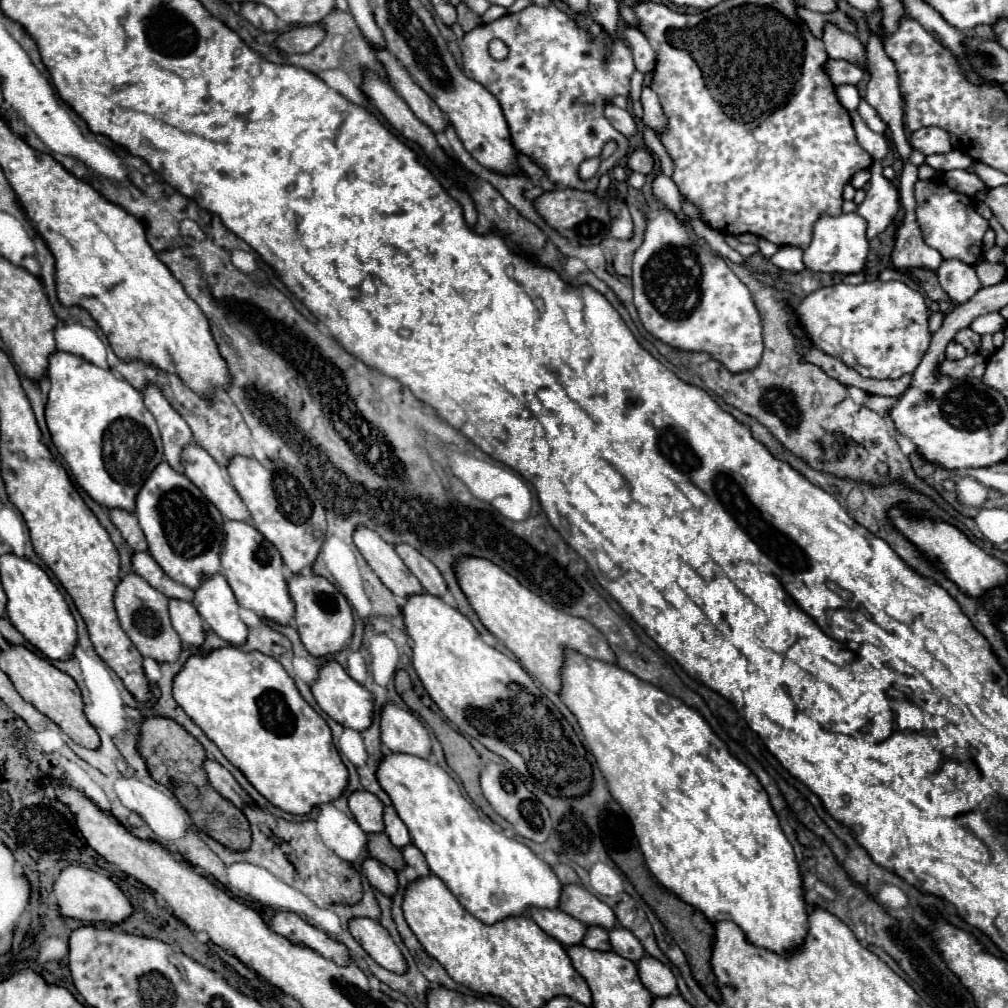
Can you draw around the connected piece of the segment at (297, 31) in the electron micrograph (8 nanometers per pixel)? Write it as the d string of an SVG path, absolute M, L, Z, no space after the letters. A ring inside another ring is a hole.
M322 26L294 28L290 32L278 34L278 38L274 40L274 48L288 54L302 54L302 52L310 52L318 42L322 42L322 38L324 38Z

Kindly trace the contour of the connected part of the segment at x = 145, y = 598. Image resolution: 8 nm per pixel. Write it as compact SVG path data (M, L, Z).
M126 574L120 578L116 592L114 592L114 604L116 604L116 614L122 624L122 630L128 634L132 644L138 648L142 656L150 656L160 662L172 662L178 658L182 642L178 634L174 634L174 628L170 626L170 618L166 614L166 602L168 598L154 590L144 578L138 574Z

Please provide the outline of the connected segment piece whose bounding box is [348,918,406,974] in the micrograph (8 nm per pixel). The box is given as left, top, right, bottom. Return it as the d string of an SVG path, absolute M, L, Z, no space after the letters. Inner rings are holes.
M350 918L348 930L356 938L356 942L386 970L392 972L406 972L406 962L392 942L386 928L380 926L378 920L372 918Z

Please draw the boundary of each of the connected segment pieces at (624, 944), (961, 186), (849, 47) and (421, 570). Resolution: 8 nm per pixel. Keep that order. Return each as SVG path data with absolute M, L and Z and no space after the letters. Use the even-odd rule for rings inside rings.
M614 926L608 930L608 936L610 936L610 944L612 944L612 950L632 962L640 960L644 956L644 950L642 950L642 944L638 942L638 938L634 934L630 934L630 930L622 928L622 926Z
M950 170L950 172L944 172L942 178L944 178L944 182L948 178L948 186L954 192L964 192L968 196L974 196L978 192L988 192L988 186L976 174L968 172L968 170Z
M826 22L824 24L824 34L822 40L826 44L826 52L830 58L846 58L850 62L858 62L862 68L866 62L866 52L864 46L858 42L856 36L840 30L836 24Z
M396 544L394 546L396 554L402 558L402 562L410 568L410 572L420 580L422 588L428 592L428 594L434 594L434 596L444 596L446 592L446 584L438 572L438 568L428 560L424 558L416 548L412 548L410 544Z

